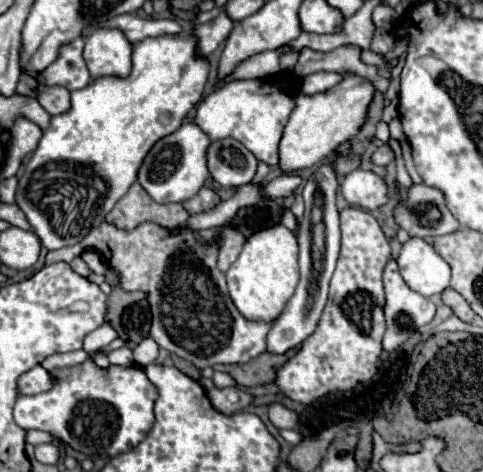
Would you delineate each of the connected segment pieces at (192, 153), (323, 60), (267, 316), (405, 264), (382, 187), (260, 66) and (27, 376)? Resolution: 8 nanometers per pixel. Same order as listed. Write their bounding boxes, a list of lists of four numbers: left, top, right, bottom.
[[137,122,211,204],[295,46,389,94],[227,224,299,322],[397,238,449,296],[341,170,387,210],[223,44,291,82],[19,366,53,394]]

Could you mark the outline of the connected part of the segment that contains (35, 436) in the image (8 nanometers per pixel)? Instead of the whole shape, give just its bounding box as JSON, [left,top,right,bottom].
[27,430,53,446]

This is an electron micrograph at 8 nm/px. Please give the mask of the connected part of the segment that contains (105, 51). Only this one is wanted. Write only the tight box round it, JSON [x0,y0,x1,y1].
[83,28,133,78]

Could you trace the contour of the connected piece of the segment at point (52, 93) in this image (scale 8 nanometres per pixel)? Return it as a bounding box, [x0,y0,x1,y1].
[39,86,69,114]

